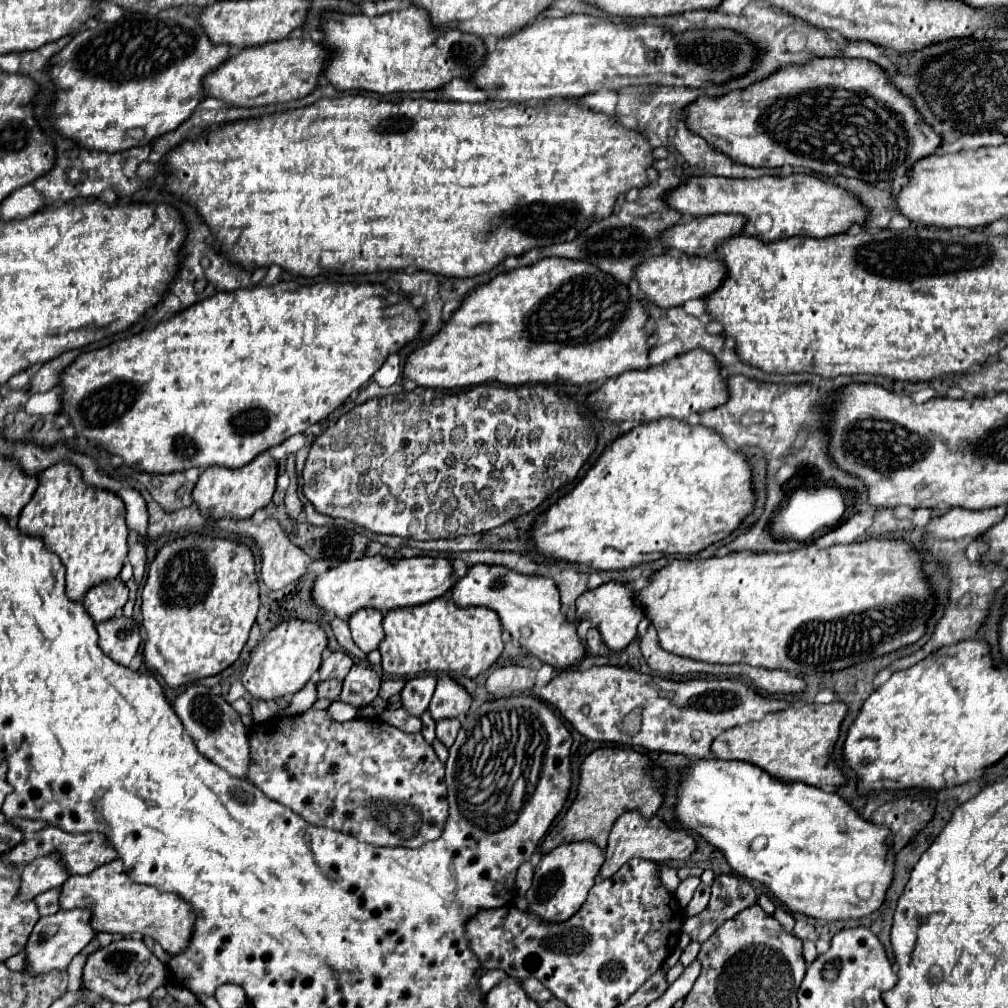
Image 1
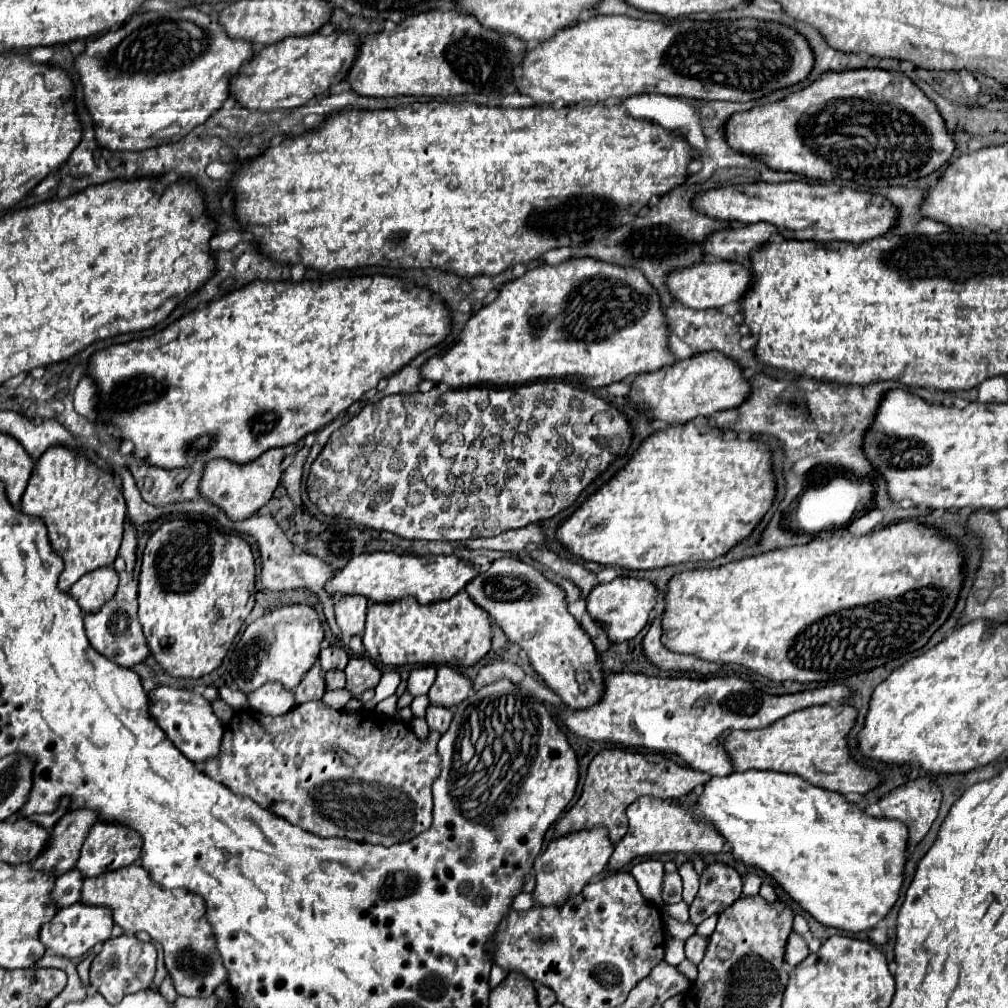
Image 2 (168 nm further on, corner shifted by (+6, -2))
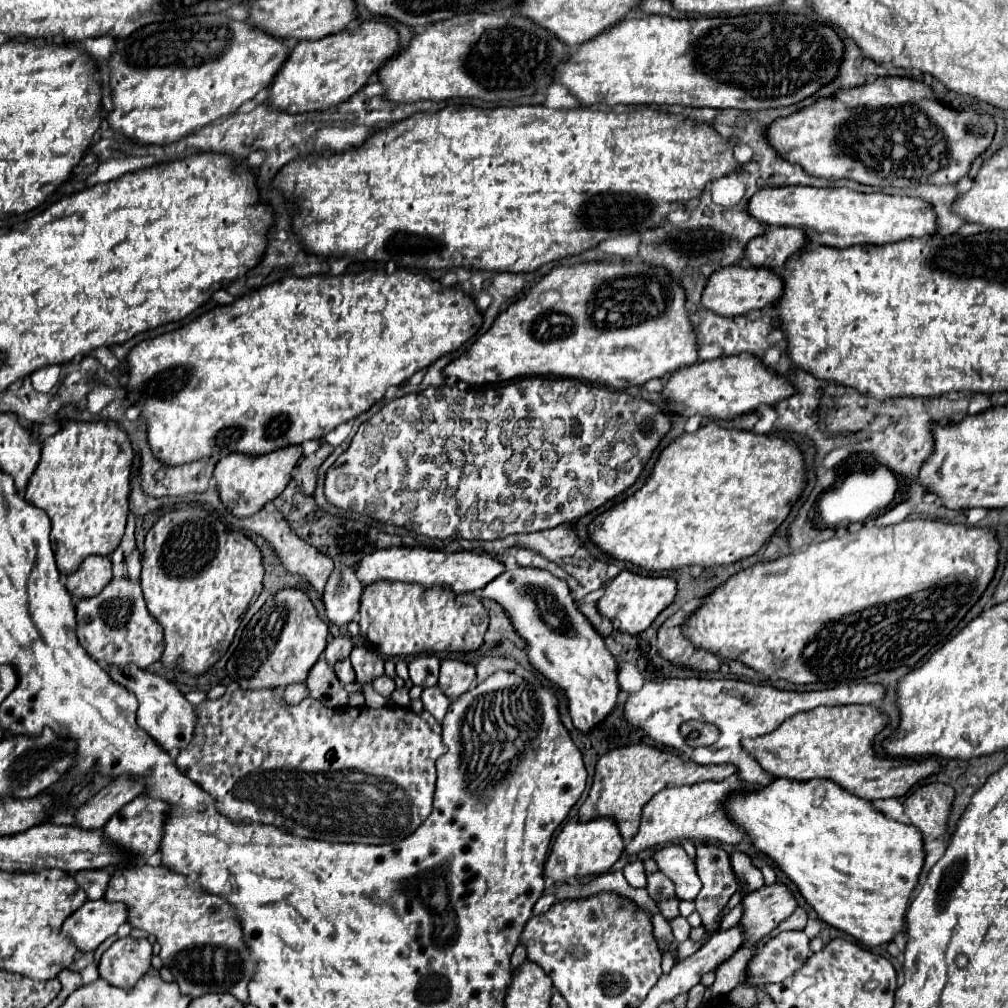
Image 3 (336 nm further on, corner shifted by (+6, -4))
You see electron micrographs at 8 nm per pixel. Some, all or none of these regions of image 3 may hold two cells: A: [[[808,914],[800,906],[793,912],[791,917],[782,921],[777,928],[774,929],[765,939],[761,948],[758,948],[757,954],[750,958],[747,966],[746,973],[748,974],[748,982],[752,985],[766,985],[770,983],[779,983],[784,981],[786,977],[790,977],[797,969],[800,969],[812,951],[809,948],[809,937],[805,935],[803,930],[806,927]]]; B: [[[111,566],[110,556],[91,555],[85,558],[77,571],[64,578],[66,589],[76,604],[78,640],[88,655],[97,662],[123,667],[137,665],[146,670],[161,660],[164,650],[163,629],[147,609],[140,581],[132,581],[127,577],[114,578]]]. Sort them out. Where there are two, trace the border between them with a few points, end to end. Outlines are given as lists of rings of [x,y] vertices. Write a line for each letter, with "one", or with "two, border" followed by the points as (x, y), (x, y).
A: two, border (802, 930), (785, 930), (768, 938)
B: two, border (114, 578), (95, 596), (89, 596), (75, 603)

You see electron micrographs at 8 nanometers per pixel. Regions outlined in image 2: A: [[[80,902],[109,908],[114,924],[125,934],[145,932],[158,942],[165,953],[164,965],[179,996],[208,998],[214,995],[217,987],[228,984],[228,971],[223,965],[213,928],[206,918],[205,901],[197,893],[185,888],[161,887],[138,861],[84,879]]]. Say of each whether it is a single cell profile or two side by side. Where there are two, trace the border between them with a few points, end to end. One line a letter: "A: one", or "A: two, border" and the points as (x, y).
A: one

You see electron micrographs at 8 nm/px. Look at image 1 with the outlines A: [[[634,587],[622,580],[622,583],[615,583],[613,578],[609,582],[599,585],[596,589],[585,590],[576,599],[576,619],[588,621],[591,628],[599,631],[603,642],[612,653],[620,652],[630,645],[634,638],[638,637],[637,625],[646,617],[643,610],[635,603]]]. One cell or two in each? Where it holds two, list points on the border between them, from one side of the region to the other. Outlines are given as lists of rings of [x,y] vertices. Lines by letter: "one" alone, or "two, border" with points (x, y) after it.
A: one

